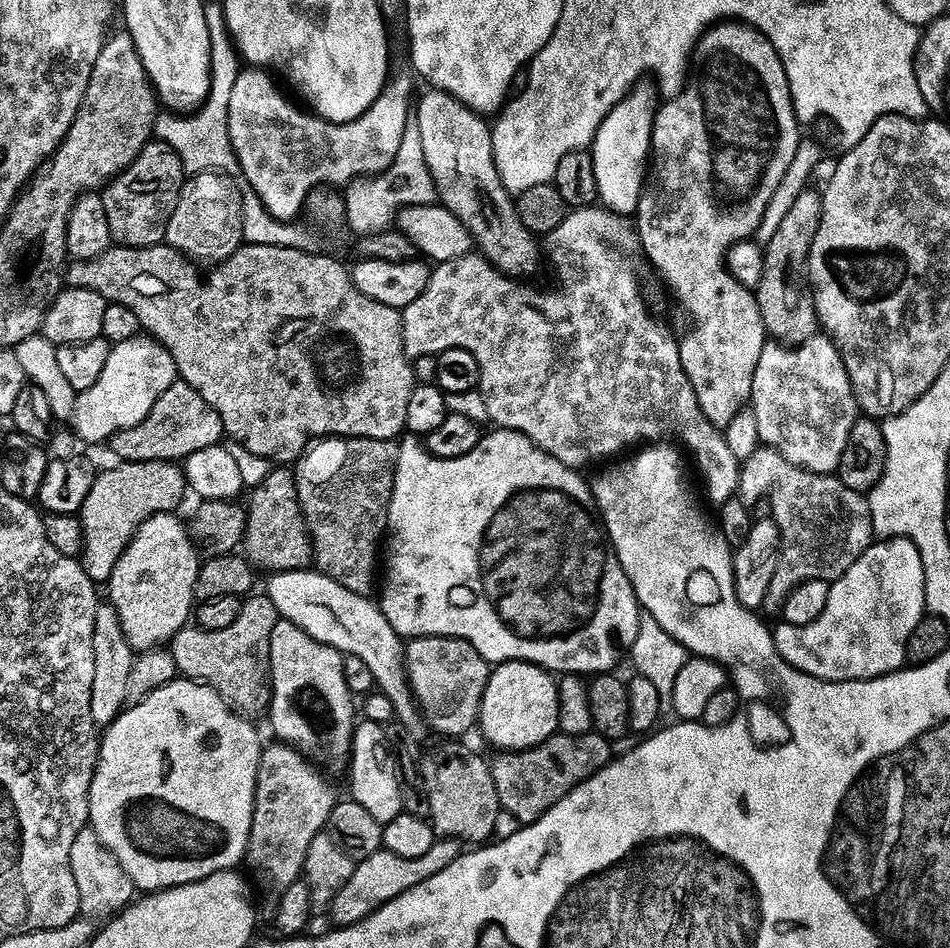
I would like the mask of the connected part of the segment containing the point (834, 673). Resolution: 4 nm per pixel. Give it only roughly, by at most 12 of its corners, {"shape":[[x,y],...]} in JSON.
{"shape":[[880,538],[814,622],[772,628],[790,666],[873,680],[925,616],[918,546]]}

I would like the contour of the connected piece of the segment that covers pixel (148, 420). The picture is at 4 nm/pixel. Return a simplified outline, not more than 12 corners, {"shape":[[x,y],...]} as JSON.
{"shape":[[171,384],[110,438],[120,462],[183,461],[221,443],[222,418]]}

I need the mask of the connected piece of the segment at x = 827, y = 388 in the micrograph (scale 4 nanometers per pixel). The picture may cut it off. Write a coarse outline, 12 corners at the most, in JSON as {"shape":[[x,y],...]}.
{"shape":[[831,337],[765,341],[759,441],[839,469],[859,404]]}

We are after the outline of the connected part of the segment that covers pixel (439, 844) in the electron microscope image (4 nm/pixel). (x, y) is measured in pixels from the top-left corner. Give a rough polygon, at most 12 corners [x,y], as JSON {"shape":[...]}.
{"shape":[[437,838],[422,858],[381,850],[355,861],[326,913],[362,922],[398,894],[446,870],[459,840]]}

